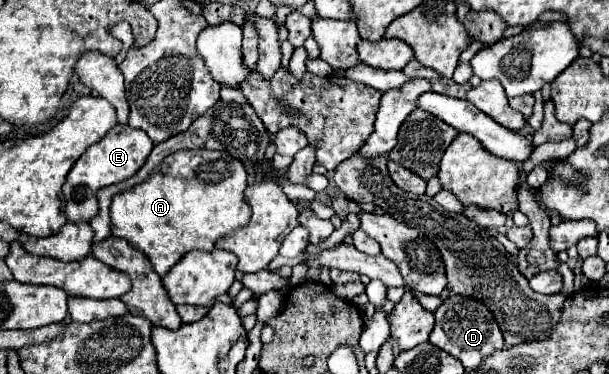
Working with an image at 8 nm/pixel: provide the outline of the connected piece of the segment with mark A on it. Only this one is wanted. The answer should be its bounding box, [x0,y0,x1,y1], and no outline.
[110,150,250,276]

